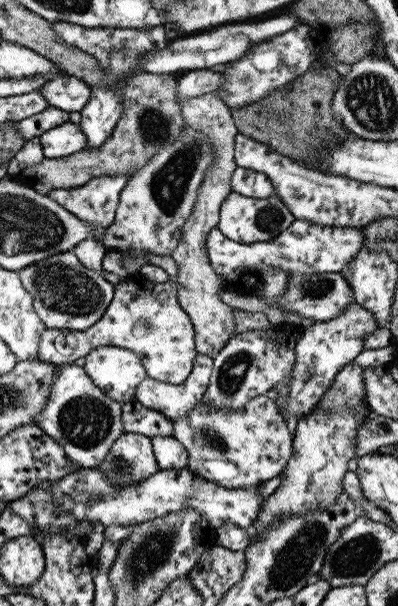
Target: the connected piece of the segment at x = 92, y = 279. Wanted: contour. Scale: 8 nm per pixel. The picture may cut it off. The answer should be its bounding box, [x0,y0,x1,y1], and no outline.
[17,251,115,331]

